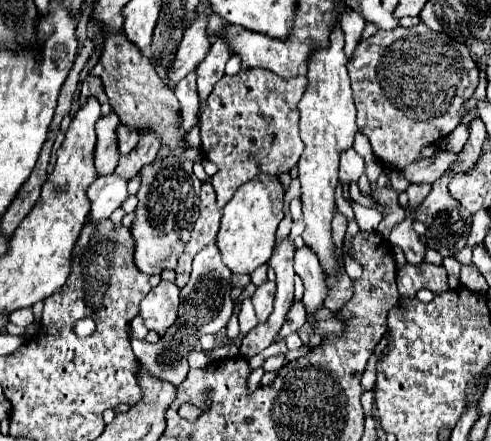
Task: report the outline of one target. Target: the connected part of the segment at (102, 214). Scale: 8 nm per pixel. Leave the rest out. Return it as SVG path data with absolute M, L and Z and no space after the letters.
M115 173L99 177L95 183L89 185L87 197L91 201L89 223L99 223L127 199L127 181L123 181Z

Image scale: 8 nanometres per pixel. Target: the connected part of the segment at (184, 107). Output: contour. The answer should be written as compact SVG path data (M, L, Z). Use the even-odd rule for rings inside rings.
M191 71L179 85L175 87L175 95L181 103L181 129L187 133L197 123L197 109L199 109L199 97L197 97L197 75Z

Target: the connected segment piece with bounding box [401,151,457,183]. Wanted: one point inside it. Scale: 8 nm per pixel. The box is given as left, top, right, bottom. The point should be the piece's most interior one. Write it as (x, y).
(425, 170)

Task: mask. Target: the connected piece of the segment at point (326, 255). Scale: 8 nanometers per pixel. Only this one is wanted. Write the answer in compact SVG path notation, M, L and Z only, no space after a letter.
M339 21L331 29L329 35L329 47L315 49L315 53L309 55L309 73L307 73L307 89L299 101L299 131L301 139L305 143L303 155L297 163L299 179L301 179L301 201L303 201L303 217L305 217L305 231L303 241L307 247L311 247L327 275L335 273L341 265L335 261L335 249L331 241L331 217L337 209L335 205L335 187L337 187L337 169L339 169L339 155L343 149L349 149L353 145L353 137L357 133L355 125L355 105L353 105L353 93L349 85L347 75L347 57L343 53L343 31Z

